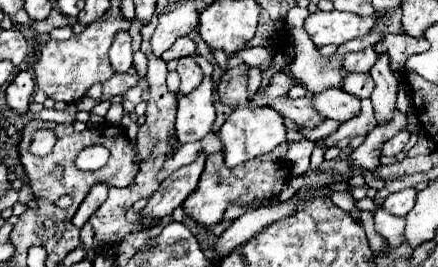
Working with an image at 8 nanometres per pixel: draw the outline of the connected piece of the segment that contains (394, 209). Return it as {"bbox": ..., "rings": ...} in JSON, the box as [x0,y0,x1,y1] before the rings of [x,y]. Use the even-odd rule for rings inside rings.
{"bbox":[383,188,417,216],"rings":[[[407,188],[401,192],[395,192],[391,196],[387,196],[387,200],[383,202],[383,210],[387,210],[393,216],[407,216],[407,212],[415,206],[415,196],[417,190],[415,188]]]}

